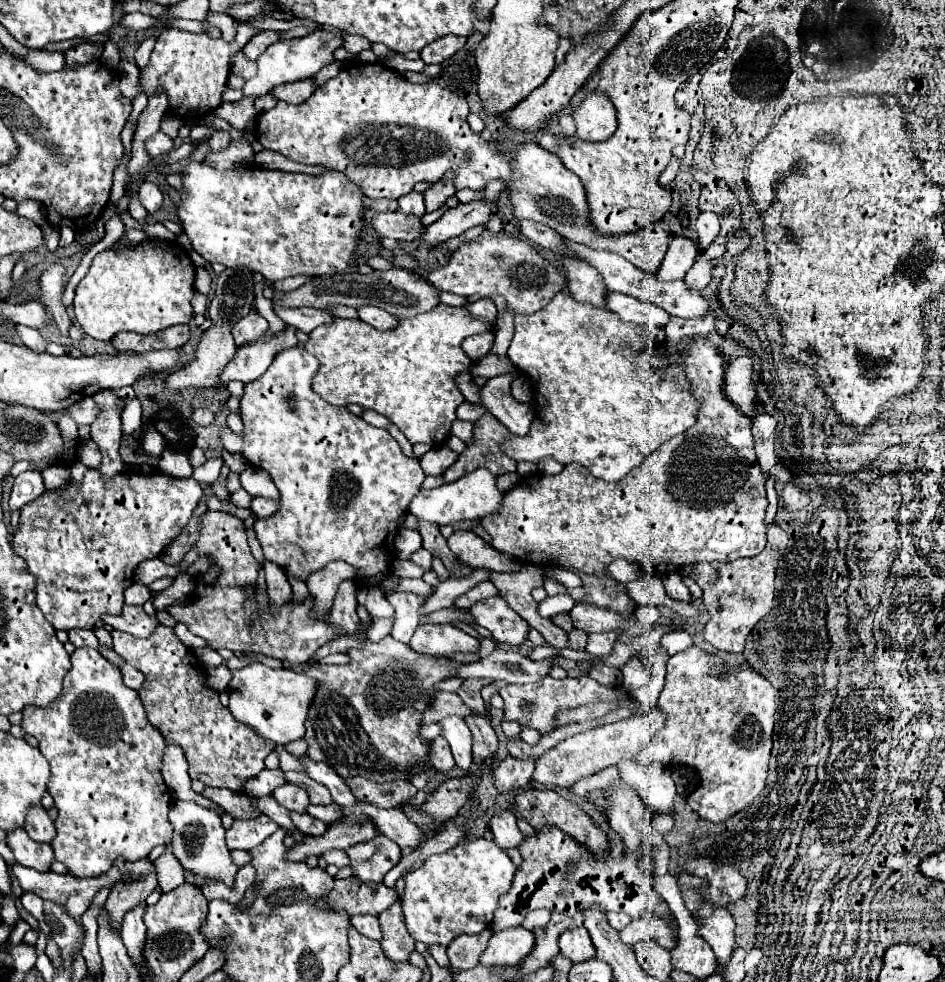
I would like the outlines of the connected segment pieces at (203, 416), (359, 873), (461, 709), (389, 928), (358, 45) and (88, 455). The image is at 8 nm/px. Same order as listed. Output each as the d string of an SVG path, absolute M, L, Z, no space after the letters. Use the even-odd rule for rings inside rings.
M196 408L194 414L192 414L192 418L194 418L194 422L200 424L200 426L208 426L208 424L214 422L214 414L212 414L208 408Z
M386 836L354 844L346 850L352 874L362 882L382 882L384 874L398 864L400 848Z
M438 692L436 698L434 698L434 704L428 712L424 712L424 718L422 722L428 724L428 722L440 722L442 718L446 716L460 716L460 718L466 718L470 716L472 710L460 700L458 694L452 694L452 692Z
M394 904L392 908L388 908L386 912L382 912L380 918L380 926L382 926L382 934L384 940L382 944L382 952L388 960L392 962L408 962L408 956L414 952L414 938L406 932L404 926L404 916L402 916L402 904Z
M344 34L344 48L352 54L360 54L362 50L370 50L372 44L362 38L362 36L352 36L352 34Z
M88 440L88 442L82 442L82 444L80 444L80 448L78 448L78 458L80 458L80 462L82 462L84 466L88 466L88 468L98 468L98 462L102 460L102 454L98 452L98 446L96 446L92 440Z

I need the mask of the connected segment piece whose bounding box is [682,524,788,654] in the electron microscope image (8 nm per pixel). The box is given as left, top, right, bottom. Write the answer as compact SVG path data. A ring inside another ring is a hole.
M772 524L768 528L766 548L754 558L722 562L722 564L696 564L690 568L682 568L682 574L694 578L704 592L702 600L710 614L710 624L706 624L704 638L716 650L732 654L744 652L744 642L748 634L774 608L774 594L776 594L774 576L776 576L776 566L786 552L786 544L788 544L786 530Z

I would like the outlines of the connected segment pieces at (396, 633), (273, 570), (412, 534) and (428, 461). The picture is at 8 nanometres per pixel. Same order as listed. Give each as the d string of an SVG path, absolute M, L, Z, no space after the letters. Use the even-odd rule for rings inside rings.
M395 592L388 596L388 602L396 608L392 636L404 644L410 642L418 622L420 622L420 608L426 602L426 596L418 596L412 592Z
M266 559L263 562L267 594L271 602L269 610L271 614L274 614L282 605L290 601L292 587L283 570L278 565Z
M400 528L394 540L396 552L400 558L410 558L416 550L422 548L422 538L416 530L408 530L408 528Z
M446 446L438 448L438 452L426 452L420 458L420 466L424 470L424 474L428 476L440 476L448 466L452 466L456 462L458 454Z

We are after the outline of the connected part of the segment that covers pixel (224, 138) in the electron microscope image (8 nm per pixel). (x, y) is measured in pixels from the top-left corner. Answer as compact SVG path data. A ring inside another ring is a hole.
M220 130L220 132L214 134L214 138L210 138L208 142L210 142L210 152L218 152L218 150L226 148L226 144L230 142L230 132Z

